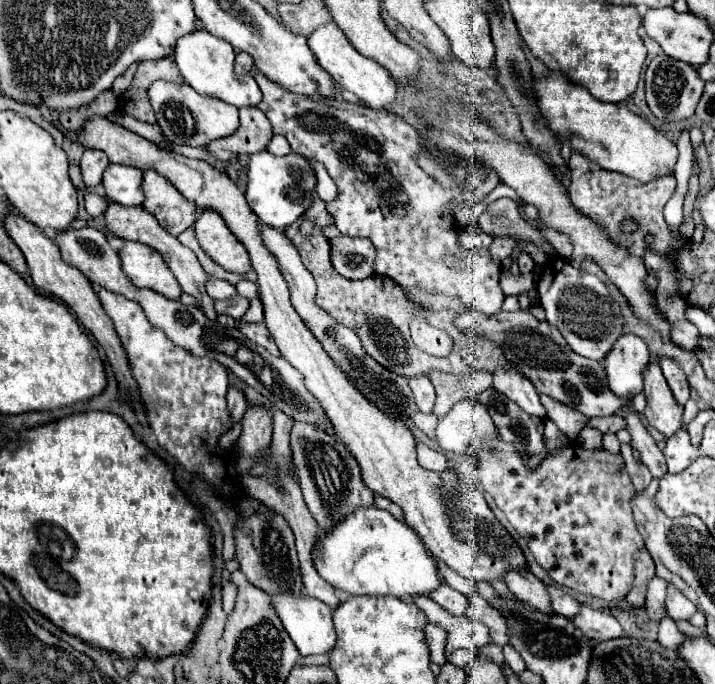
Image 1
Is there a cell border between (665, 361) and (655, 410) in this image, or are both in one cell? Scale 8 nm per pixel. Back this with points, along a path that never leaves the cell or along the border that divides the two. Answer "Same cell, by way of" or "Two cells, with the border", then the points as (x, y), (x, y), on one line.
Two cells, with the border (657, 358), (658, 364), (666, 377), (666, 382), (670, 385), (676, 400), (683, 405)

